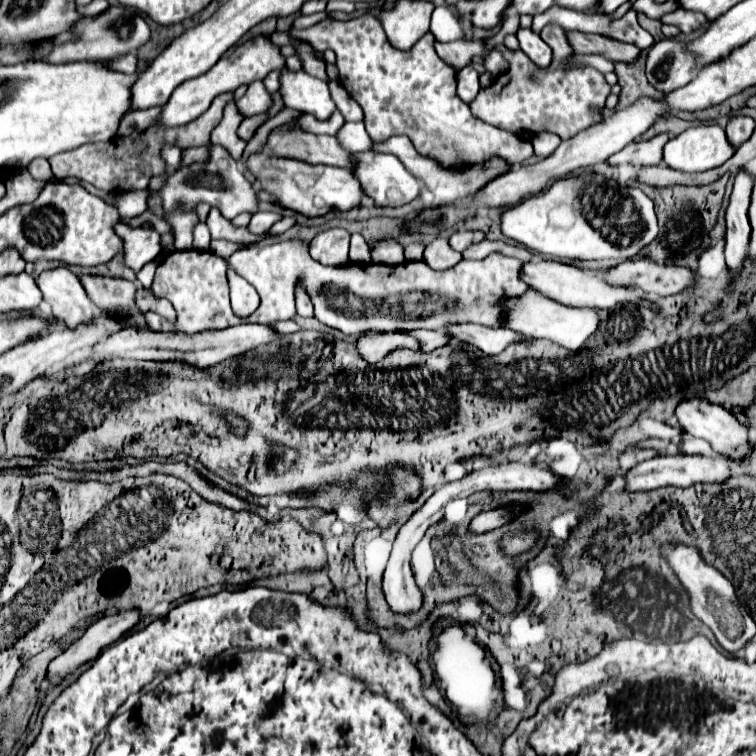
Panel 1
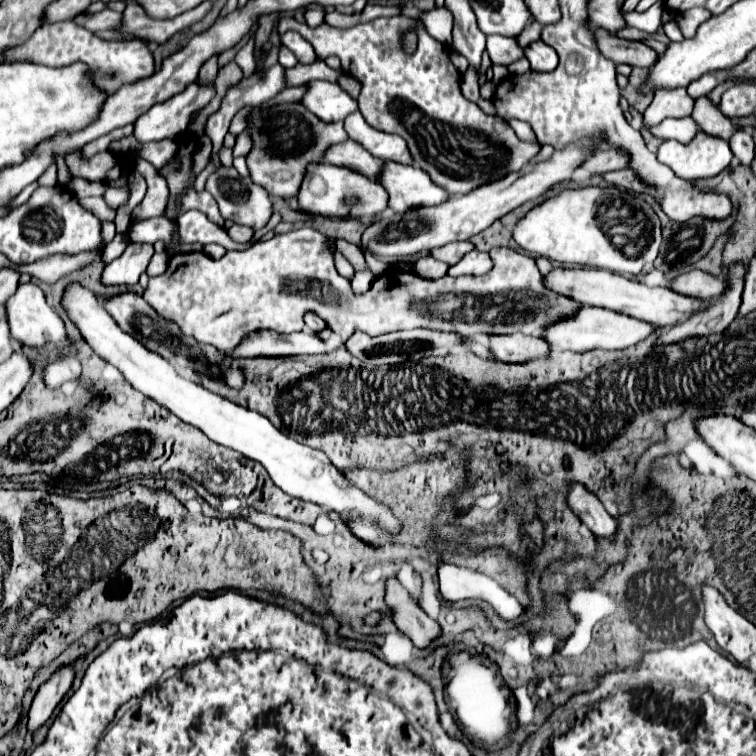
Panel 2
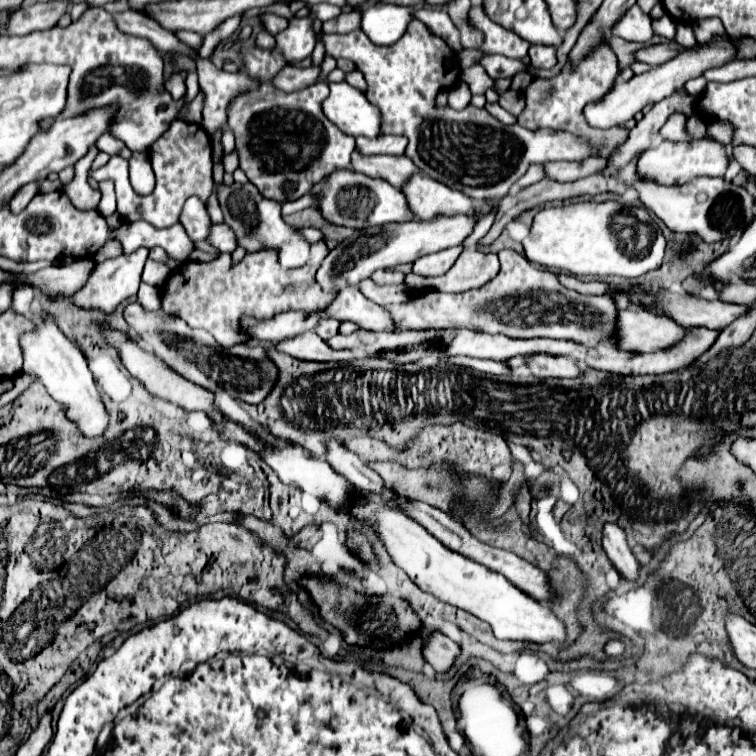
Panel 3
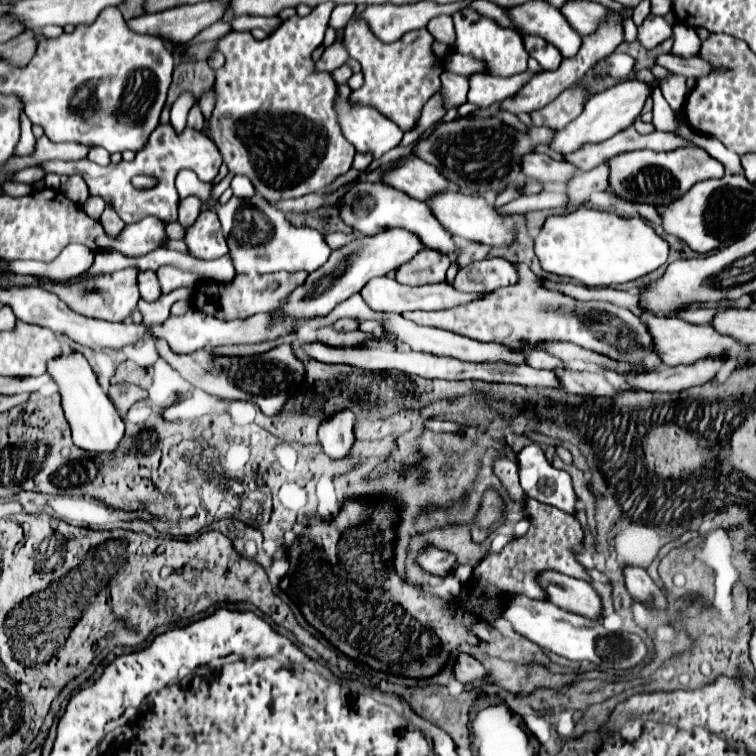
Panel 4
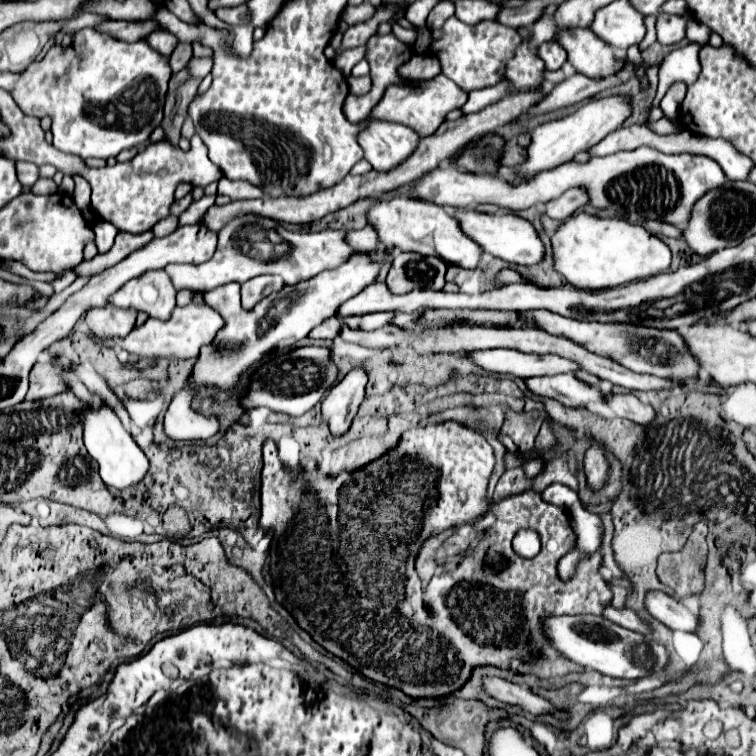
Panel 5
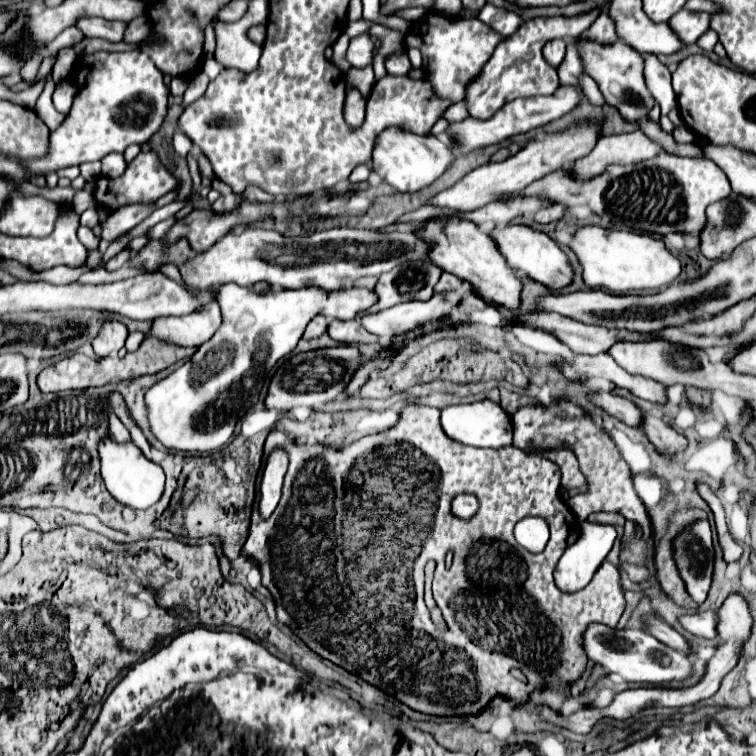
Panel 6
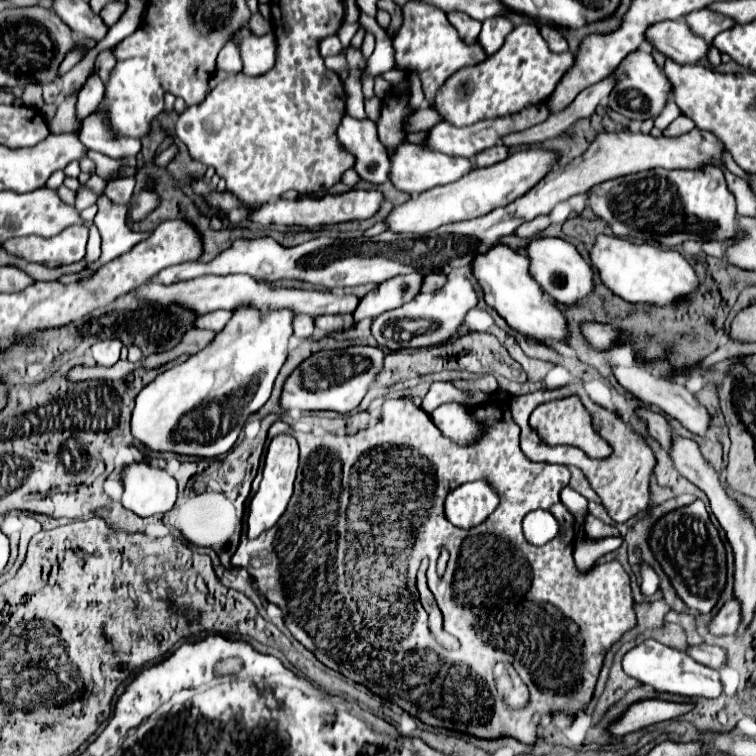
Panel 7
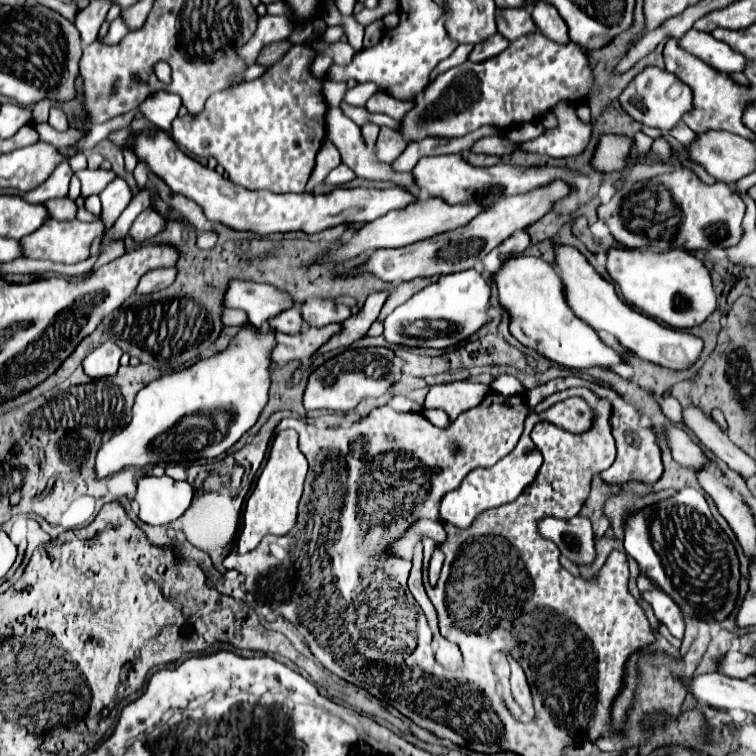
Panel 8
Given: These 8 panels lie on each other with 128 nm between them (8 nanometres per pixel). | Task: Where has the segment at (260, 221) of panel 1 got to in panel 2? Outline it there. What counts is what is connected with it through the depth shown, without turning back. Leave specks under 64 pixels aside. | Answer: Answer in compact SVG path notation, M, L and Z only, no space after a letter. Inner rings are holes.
M236 224L236 226L232 226L232 228L228 230L228 234L230 234L230 238L236 240L236 242L250 242L252 236L254 236L254 228Z

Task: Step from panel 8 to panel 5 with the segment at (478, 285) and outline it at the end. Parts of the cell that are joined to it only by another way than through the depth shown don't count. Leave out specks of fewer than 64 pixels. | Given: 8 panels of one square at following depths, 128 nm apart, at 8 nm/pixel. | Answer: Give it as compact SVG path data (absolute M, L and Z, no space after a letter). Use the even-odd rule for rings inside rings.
M380 312L380 314L364 314L364 316L346 316L344 324L348 328L360 328L360 330L378 330L386 324L390 324L390 318L394 314Z

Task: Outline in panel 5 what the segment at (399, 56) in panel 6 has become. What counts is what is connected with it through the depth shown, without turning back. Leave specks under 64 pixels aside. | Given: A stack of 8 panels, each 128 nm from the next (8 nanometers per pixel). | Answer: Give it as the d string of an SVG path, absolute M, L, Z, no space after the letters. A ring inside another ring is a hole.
M414 54L402 68L400 76L408 80L430 80L432 76L440 74L440 62L436 56L430 54Z

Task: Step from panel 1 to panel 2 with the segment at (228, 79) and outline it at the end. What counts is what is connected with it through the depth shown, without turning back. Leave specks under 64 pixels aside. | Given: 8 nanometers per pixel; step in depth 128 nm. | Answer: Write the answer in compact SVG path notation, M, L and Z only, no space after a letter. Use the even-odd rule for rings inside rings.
M198 80L188 84L184 92L170 100L152 106L134 122L134 138L138 142L154 142L164 138L180 138L194 112L204 108L216 94L214 84L200 84Z

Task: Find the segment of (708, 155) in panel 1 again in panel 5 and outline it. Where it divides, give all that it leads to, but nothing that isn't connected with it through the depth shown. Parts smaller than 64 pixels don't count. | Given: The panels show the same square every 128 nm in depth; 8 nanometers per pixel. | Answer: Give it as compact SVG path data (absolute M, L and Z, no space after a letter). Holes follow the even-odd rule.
M640 146L630 152L616 152L604 158L592 158L586 164L564 162L556 168L536 172L536 176L532 176L532 180L524 180L524 184L504 184L498 176L474 176L456 166L440 164L436 172L430 172L428 176L420 176L420 180L416 180L412 196L438 206L476 208L478 204L490 202L498 204L500 208L518 212L534 206L536 202L550 202L572 186L584 186L588 190L592 206L610 210L612 216L620 216L638 224L650 218L658 218L674 226L684 226L690 218L694 202L708 190L718 188L724 182L726 176L722 168L706 156L668 156L654 148Z

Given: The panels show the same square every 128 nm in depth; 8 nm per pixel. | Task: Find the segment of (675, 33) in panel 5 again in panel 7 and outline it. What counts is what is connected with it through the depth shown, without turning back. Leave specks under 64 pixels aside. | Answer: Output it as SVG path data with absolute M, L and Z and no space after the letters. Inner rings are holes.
M708 8L688 12L684 16L684 20L686 20L688 28L692 28L692 32L696 32L696 36L704 36L704 40L708 40L708 42L712 42L718 32L728 30L728 28L732 28L736 24L728 16L722 16L718 12L708 10Z

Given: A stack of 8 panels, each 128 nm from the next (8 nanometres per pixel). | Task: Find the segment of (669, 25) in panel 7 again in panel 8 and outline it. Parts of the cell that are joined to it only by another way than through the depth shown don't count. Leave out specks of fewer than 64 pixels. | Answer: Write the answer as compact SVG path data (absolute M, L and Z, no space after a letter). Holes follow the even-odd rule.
M688 30L680 40L678 40L680 48L684 48L688 54L708 62L712 68L720 70L720 72L742 72L746 58L738 52L734 52L728 44L716 40L712 34L708 32L700 32L700 30Z

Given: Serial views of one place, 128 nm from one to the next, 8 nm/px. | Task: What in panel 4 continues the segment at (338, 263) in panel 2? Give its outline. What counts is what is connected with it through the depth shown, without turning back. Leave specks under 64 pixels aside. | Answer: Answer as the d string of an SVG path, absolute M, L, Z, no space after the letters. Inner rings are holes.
M380 276L376 280L370 280L362 290L360 290L364 302L372 310L382 310L382 312L408 312L408 310L442 310L442 308L452 308L456 304L466 304L470 300L476 300L482 294L464 294L456 292L448 284L424 284L424 286L404 286L396 282L390 276Z

